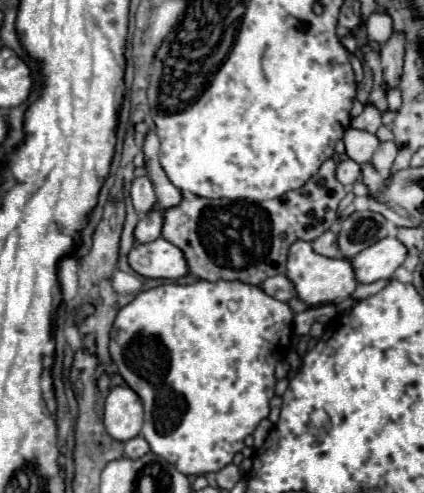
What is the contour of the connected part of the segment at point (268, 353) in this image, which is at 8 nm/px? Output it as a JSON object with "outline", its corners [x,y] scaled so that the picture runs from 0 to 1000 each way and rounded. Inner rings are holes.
{"outline":[[[465,568],[460,576],[384,576],[384,580],[328,592],[300,621],[290,621],[271,645],[267,665],[262,665],[257,714],[262,714],[262,726],[267,726],[281,759],[290,763],[290,771],[304,779],[304,787],[314,787],[314,795],[323,795],[323,803],[337,815],[342,860],[337,860],[333,884],[351,897],[356,917],[399,933],[399,941],[408,941],[436,966],[446,966],[446,961],[474,966],[488,957],[517,957],[526,945],[545,941],[550,925],[573,913],[573,905],[578,905],[573,892],[606,868],[606,860],[620,848],[634,844],[634,811],[644,807],[649,779],[653,779],[649,742],[682,714],[686,677],[691,677],[686,661],[691,661],[691,633],[672,613],[639,604],[611,580],[535,572],[535,568],[512,568],[512,572]]]}

